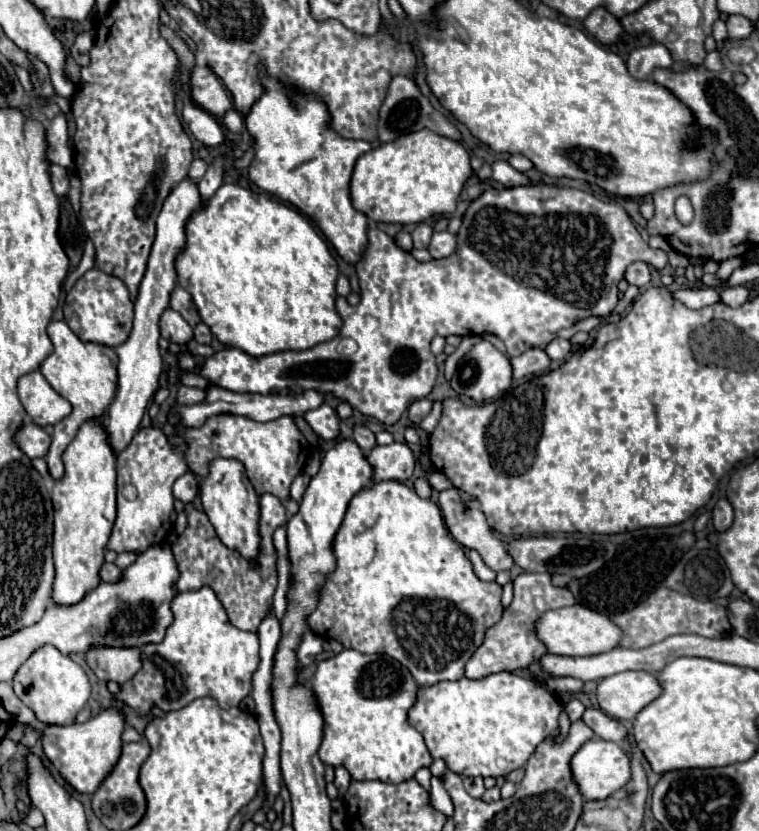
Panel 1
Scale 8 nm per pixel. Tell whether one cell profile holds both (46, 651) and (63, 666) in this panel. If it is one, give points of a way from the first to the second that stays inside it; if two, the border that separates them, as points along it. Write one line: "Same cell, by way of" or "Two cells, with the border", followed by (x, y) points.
Same cell, by way of (60, 669)

